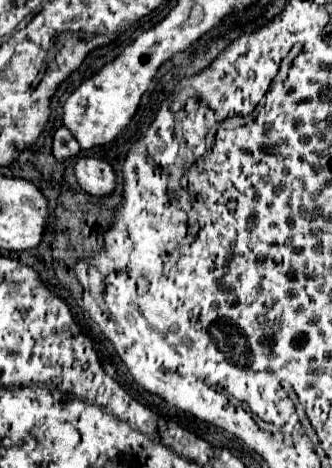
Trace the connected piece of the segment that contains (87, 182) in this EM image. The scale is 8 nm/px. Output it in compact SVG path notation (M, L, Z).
M80 158L74 166L74 176L80 188L94 196L110 194L116 184L112 166L96 158Z

